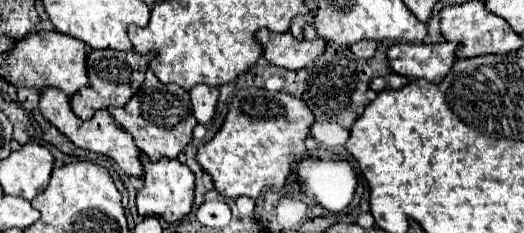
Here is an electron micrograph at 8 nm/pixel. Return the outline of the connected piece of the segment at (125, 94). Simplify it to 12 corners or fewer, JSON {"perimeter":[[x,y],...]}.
{"perimeter":[[87,50],[89,86],[71,110],[125,106],[145,80],[149,58],[137,52]]}

